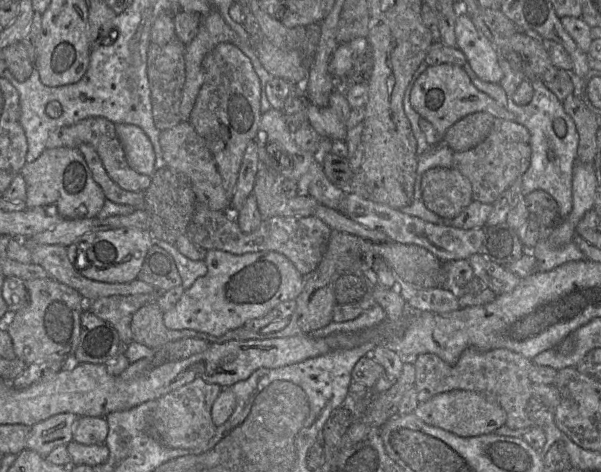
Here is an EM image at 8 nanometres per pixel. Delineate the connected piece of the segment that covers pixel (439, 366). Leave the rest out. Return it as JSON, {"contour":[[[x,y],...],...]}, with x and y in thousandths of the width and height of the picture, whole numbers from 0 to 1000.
{"contour":[[[779,737],[757,773],[719,748],[700,750],[684,765],[691,784],[689,822],[699,854],[754,826],[789,828],[810,839],[839,867],[844,879],[840,903],[845,907],[864,911],[887,903],[877,879],[877,858],[887,839],[880,792],[890,771],[884,761],[840,737],[809,744]]]}

